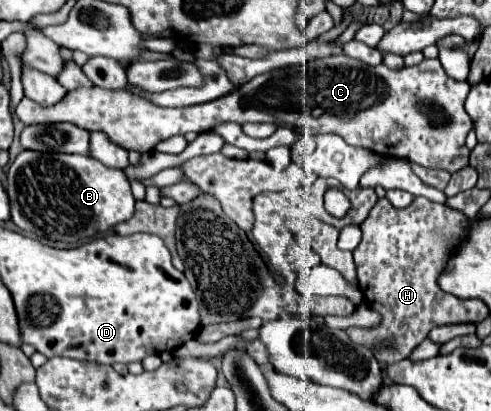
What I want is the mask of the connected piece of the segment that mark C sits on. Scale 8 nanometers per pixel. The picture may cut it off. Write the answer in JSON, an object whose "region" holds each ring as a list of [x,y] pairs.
{"region":[[[335,55],[325,57],[323,61],[311,61],[307,65],[299,67],[285,67],[275,69],[263,75],[253,77],[249,83],[239,87],[237,91],[199,105],[189,107],[159,107],[147,99],[141,99],[137,95],[123,91],[109,91],[99,87],[79,87],[73,91],[67,91],[67,95],[51,107],[41,107],[39,103],[33,103],[31,99],[23,97],[17,105],[17,117],[25,125],[35,123],[73,123],[89,133],[101,131],[111,139],[111,143],[121,145],[127,151],[137,153],[149,153],[159,141],[165,141],[173,135],[185,135],[189,131],[205,133],[221,123],[273,123],[277,127],[293,129],[301,135],[341,135],[345,143],[353,147],[365,147],[377,155],[385,157],[399,157],[409,159],[415,165],[427,167],[427,169],[443,169],[449,173],[461,171],[469,165],[469,149],[465,145],[465,139],[469,131],[473,129],[473,119],[465,111],[463,103],[469,95],[469,83],[467,81],[455,81],[451,79],[439,59],[423,59],[419,65],[403,67],[403,69],[389,69],[387,65],[367,65],[359,59],[351,59],[347,55]]]}

